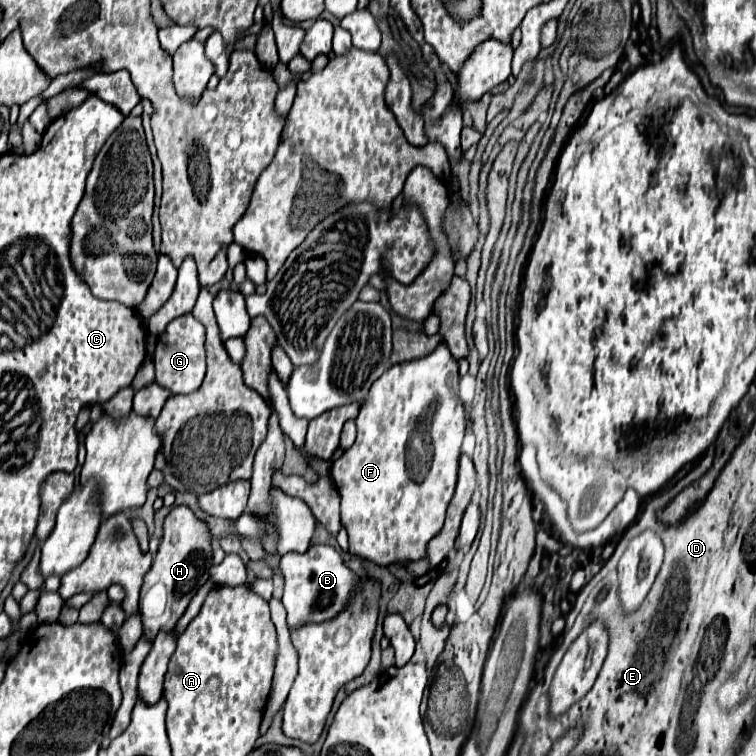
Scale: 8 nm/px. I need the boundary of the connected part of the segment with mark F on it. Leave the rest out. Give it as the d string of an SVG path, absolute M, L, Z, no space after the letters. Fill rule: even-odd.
M441 343L431 355L423 357L423 361L407 361L407 365L393 365L391 369L387 369L383 373L383 377L379 377L379 381L375 381L375 385L371 387L367 401L363 403L355 423L357 423L355 443L343 453L343 457L333 461L333 465L331 465L331 479L335 481L337 491L341 495L341 525L345 527L345 531L349 535L349 553L359 555L363 559L369 559L369 561L377 563L379 567L387 567L395 561L421 561L427 557L429 541L441 533L447 505L455 493L461 443L463 443L465 427L467 427L467 417L463 411L463 403L459 399L459 367L457 367L457 361L453 361L445 343Z

